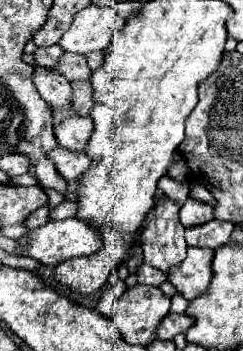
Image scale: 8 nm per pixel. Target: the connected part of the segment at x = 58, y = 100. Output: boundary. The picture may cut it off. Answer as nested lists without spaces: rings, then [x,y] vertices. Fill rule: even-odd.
[[[37,69],[33,83],[39,91],[39,95],[45,99],[45,103],[53,109],[53,111],[69,111],[71,109],[71,83],[65,81],[65,77],[61,77],[61,73],[57,73],[55,69]]]

